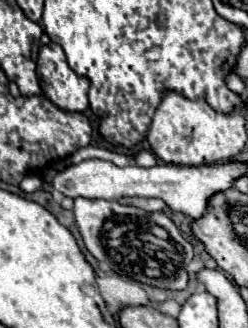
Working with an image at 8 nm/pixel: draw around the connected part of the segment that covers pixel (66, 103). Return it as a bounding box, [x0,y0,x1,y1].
[37,43,89,111]

